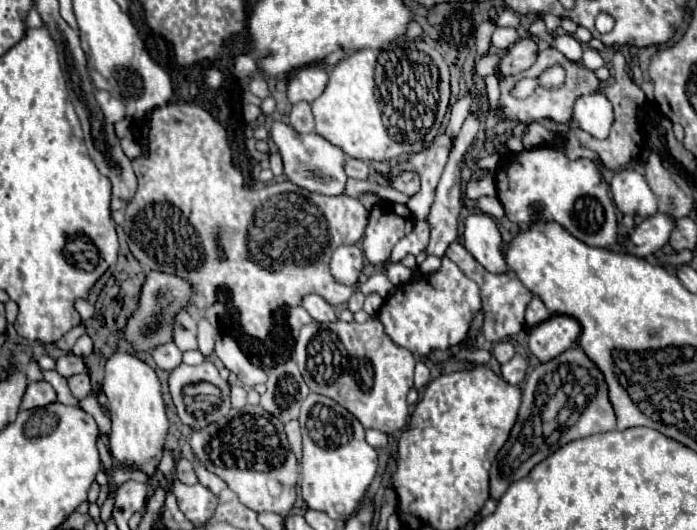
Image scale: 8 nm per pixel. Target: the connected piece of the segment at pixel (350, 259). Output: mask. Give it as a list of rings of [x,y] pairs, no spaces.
[[[339,246],[331,256],[331,274],[337,282],[351,286],[363,268],[363,250],[359,246]]]

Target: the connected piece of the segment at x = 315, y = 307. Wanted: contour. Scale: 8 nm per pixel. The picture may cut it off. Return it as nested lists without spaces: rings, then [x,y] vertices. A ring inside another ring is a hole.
[[[307,294],[301,300],[301,306],[311,314],[313,320],[317,322],[333,322],[337,320],[335,316],[335,308],[331,304],[327,304],[323,298],[319,298],[317,294]]]

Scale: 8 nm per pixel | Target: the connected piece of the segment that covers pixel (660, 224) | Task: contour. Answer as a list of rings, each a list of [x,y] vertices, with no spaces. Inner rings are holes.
[[[655,214],[651,218],[645,218],[631,236],[625,238],[625,252],[633,254],[637,258],[649,258],[649,254],[659,252],[673,230],[673,222],[665,214]]]

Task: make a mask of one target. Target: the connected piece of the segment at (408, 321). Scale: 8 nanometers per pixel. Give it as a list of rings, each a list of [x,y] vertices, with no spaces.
[[[443,256],[443,266],[435,274],[423,274],[409,284],[397,286],[397,290],[385,300],[377,312],[385,326],[385,332],[397,346],[411,350],[413,354],[427,356],[431,350],[445,350],[465,340],[471,318],[481,310],[479,286],[469,280],[457,264]]]

